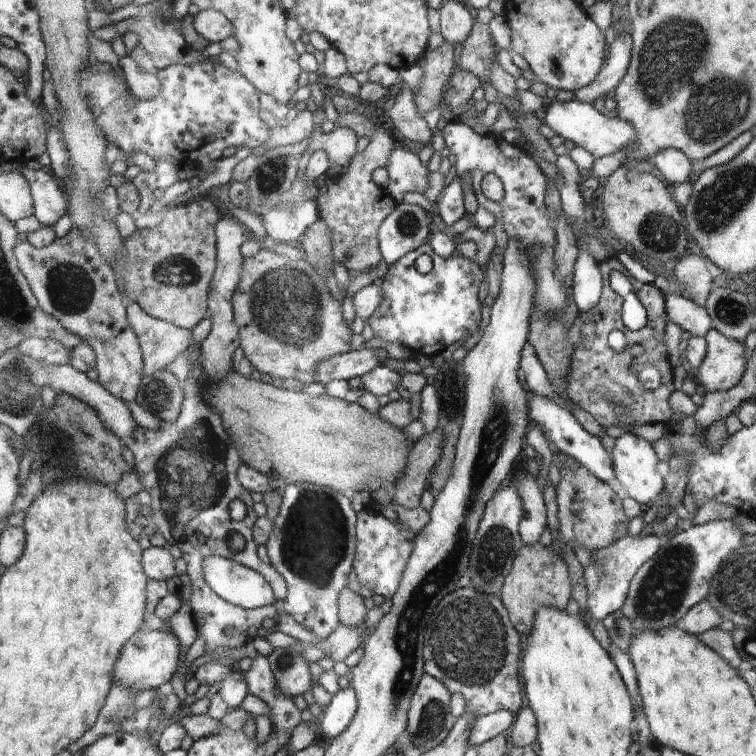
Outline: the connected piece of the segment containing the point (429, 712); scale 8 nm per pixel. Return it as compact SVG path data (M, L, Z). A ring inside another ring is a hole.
M425 674L413 696L408 716L408 734L416 753L426 754L444 743L457 726L458 717L454 716L454 692L449 692L442 681Z

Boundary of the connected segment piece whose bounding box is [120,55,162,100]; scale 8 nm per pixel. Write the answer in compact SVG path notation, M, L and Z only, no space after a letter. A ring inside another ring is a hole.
M131 55L120 58L120 63L134 96L138 100L154 100L158 90L162 90L158 77L155 74L140 71Z

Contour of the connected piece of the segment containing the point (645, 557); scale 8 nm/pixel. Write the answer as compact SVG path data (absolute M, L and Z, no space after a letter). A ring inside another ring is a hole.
M648 534L645 536L624 535L620 540L616 540L602 550L594 550L592 553L592 564L584 568L584 579L587 589L587 607L588 611L584 613L584 618L590 622L593 620L603 620L620 610L628 598L629 587L632 580L642 566L654 555L660 551L660 542L656 534Z

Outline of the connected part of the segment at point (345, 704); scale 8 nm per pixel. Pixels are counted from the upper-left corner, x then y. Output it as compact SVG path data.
M348 686L340 689L333 697L330 704L323 708L320 717L320 730L331 742L338 738L348 724L352 722L353 714L357 711L357 698L354 688Z

